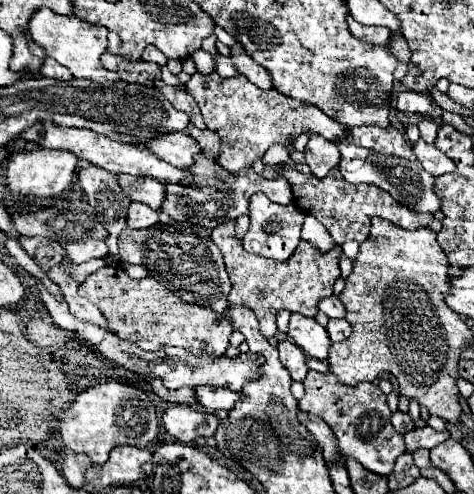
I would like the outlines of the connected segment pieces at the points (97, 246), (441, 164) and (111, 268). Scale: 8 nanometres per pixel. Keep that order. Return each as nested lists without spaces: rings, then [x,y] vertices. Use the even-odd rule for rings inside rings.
[[[86,239],[86,241],[78,241],[78,243],[68,243],[66,245],[66,253],[74,263],[84,263],[88,259],[106,257],[108,255],[108,247],[100,239]]]
[[[418,139],[418,141],[412,145],[412,151],[414,151],[414,155],[418,157],[418,161],[422,163],[422,167],[424,167],[430,175],[434,175],[434,177],[444,175],[444,173],[452,173],[452,171],[456,169],[454,161],[450,161],[440,149],[436,149],[434,145],[430,145],[430,143],[422,141],[422,139]]]
[[[104,265],[92,273],[80,287],[78,295],[92,301],[108,321],[108,329],[120,339],[132,341],[146,351],[156,351],[166,345],[188,349],[194,355],[210,353],[214,357],[224,355],[228,349],[228,337],[234,331],[226,315],[218,315],[212,309],[186,303],[160,285],[154,277],[132,279],[120,265]]]

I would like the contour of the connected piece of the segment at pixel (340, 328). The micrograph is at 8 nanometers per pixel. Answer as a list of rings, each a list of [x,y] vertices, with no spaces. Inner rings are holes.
[[[330,319],[328,325],[326,325],[326,331],[328,331],[330,341],[336,343],[336,341],[342,341],[342,339],[350,337],[352,327],[350,327],[350,323],[346,319]]]

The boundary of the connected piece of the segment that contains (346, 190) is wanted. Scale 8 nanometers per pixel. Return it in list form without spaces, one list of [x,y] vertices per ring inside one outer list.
[[[278,163],[278,165],[264,165],[262,177],[278,179],[278,167],[284,167],[280,171],[280,175],[286,177],[286,181],[292,187],[294,205],[298,205],[298,209],[302,209],[306,215],[316,217],[328,229],[328,233],[334,237],[334,241],[338,245],[342,245],[346,241],[356,241],[356,243],[366,241],[372,217],[382,217],[402,229],[420,229],[420,227],[426,227],[434,219],[430,213],[416,213],[410,207],[396,203],[386,191],[382,191],[374,185],[364,185],[364,183],[352,185],[352,183],[344,181],[338,169],[330,171],[326,177],[320,179],[314,177],[306,165]]]

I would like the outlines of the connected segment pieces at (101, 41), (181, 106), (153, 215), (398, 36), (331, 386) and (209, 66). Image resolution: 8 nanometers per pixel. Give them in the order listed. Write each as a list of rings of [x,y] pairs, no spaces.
[[[38,9],[28,21],[28,35],[34,39],[34,43],[38,43],[44,49],[44,53],[48,57],[52,57],[60,65],[68,67],[76,79],[90,79],[100,85],[112,85],[118,81],[118,73],[102,69],[102,63],[100,63],[100,53],[104,53],[108,47],[108,29],[106,27],[90,25],[72,15],[62,17],[62,15],[50,13],[50,9]]]
[[[160,79],[154,81],[154,87],[156,87],[158,91],[162,91],[162,95],[174,105],[174,109],[186,113],[192,125],[196,125],[200,131],[206,129],[206,125],[204,125],[204,121],[202,121],[202,115],[200,115],[200,109],[198,109],[198,105],[196,105],[196,101],[194,101],[194,97],[192,97],[190,93],[184,93],[184,91],[180,91],[180,89],[176,89],[176,87],[170,87],[170,85],[166,85],[166,83],[160,81]]]
[[[132,203],[128,209],[128,217],[126,223],[130,229],[148,229],[156,223],[160,223],[160,213],[150,209],[148,205],[142,203]]]
[[[392,31],[390,33],[390,49],[394,51],[394,57],[400,61],[400,63],[408,63],[410,61],[410,49],[408,49],[408,43],[406,43],[406,39],[402,37],[402,33],[398,33],[398,31]]]
[[[308,371],[304,379],[306,395],[298,401],[300,409],[304,413],[318,415],[324,423],[330,425],[336,441],[338,451],[344,457],[352,457],[358,463],[362,463],[368,471],[388,477],[394,469],[394,461],[406,451],[404,435],[398,433],[392,423],[392,411],[388,409],[386,395],[380,391],[380,387],[374,387],[372,383],[360,383],[356,387],[346,387],[336,377],[328,373]]]
[[[198,49],[194,55],[192,55],[194,63],[196,63],[196,69],[200,75],[210,75],[214,71],[214,57],[210,57],[210,53]]]

